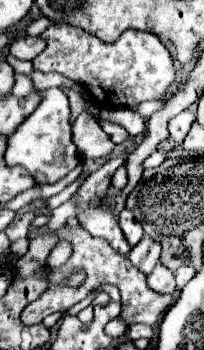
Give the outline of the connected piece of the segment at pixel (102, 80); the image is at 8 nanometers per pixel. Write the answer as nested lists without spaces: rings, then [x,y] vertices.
[[[54,24],[42,32],[42,38],[46,42],[46,48],[38,58],[32,60],[34,70],[38,70],[38,72],[60,72],[60,74],[76,80],[78,84],[82,84],[82,88],[88,92],[92,104],[96,104],[98,108],[130,108],[130,110],[136,110],[138,104],[144,100],[160,100],[176,78],[176,68],[174,68],[170,52],[160,42],[160,38],[156,34],[150,34],[150,32],[126,30],[118,42],[104,44],[96,36],[84,32],[82,28],[76,28],[70,24]]]

